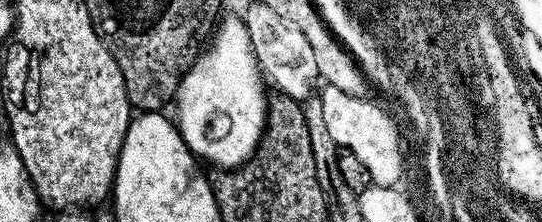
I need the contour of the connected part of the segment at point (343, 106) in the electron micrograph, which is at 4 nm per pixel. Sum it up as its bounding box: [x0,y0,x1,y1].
[323,85,403,186]

